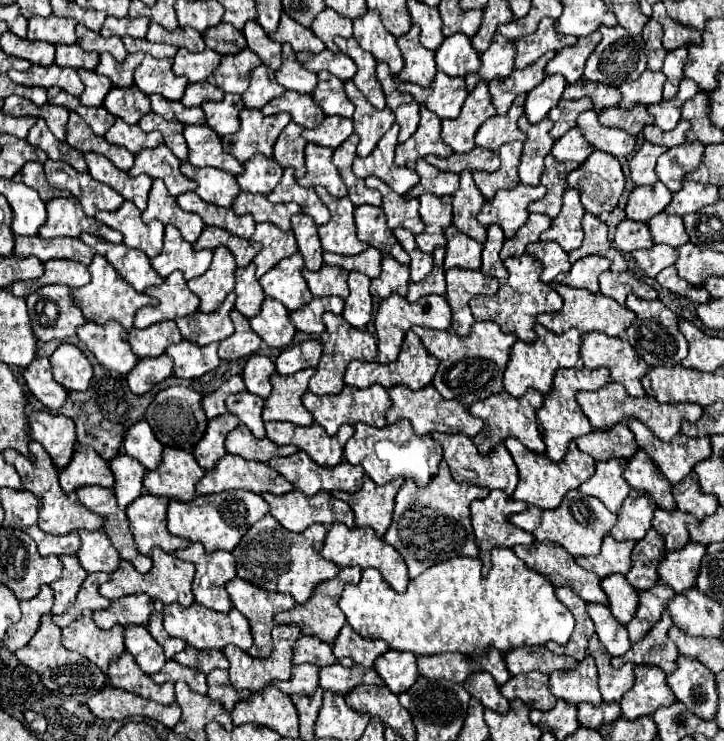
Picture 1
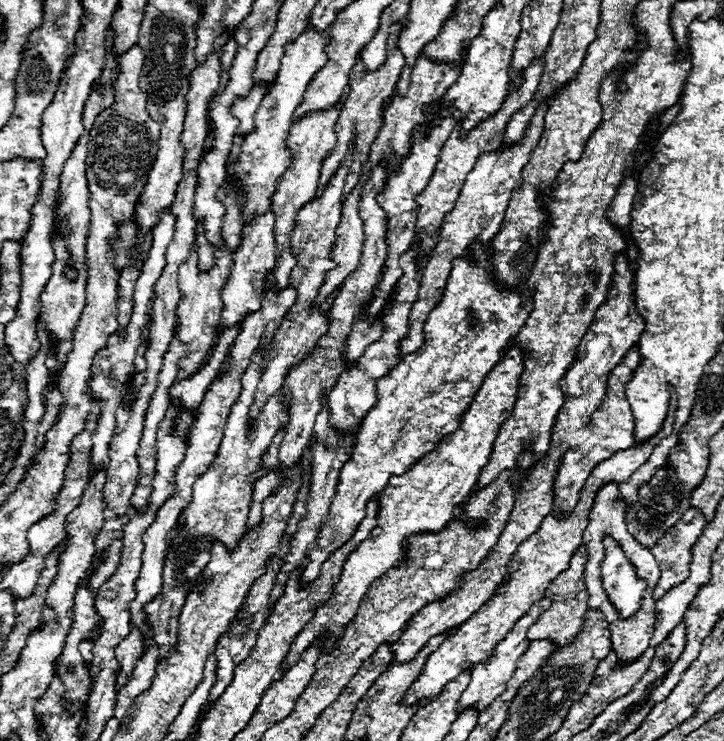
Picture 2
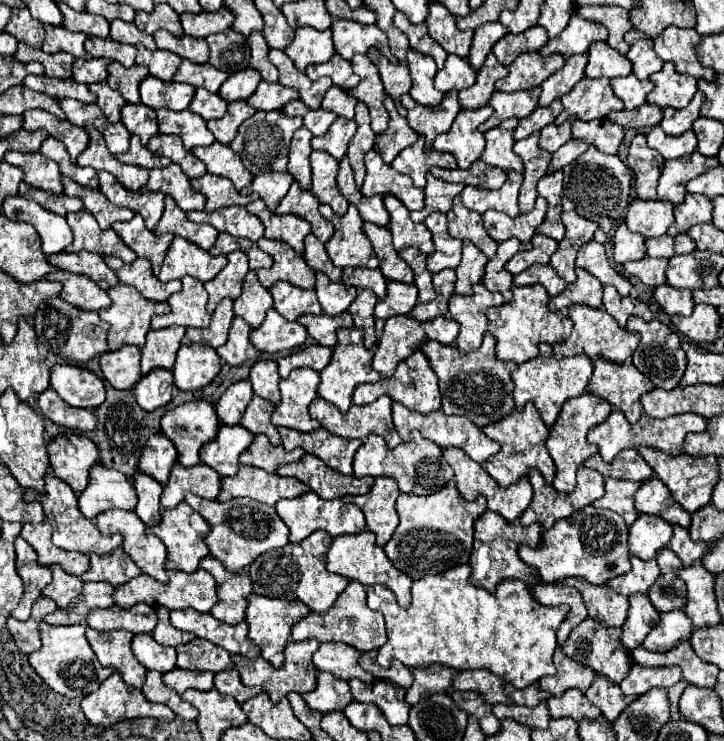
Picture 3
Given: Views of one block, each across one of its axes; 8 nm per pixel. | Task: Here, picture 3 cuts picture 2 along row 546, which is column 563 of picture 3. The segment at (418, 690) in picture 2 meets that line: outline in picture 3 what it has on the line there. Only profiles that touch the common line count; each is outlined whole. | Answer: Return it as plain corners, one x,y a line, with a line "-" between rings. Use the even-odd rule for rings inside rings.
586,506
572,516
558,520
550,530
542,532
542,540
538,548
518,546
520,558
534,566
542,578
542,582
556,582
568,576
578,576
588,580
590,584
606,584
610,578
628,572
630,568
630,552
628,552
628,526
620,514
612,510
600,510
594,506

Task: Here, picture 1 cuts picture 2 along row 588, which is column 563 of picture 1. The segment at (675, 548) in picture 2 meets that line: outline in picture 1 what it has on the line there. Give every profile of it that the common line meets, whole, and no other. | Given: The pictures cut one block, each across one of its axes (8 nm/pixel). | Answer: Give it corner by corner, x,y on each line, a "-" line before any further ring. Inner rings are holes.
540,646
540,648
514,648
512,652
506,652
504,656
504,662
506,662
506,668
510,672
510,676
516,676
516,674
526,674
526,672
532,672
532,670
538,670
538,672
554,672
554,670
568,670
568,668
576,668
576,660
572,660
572,656
558,656
558,654
552,654
548,648

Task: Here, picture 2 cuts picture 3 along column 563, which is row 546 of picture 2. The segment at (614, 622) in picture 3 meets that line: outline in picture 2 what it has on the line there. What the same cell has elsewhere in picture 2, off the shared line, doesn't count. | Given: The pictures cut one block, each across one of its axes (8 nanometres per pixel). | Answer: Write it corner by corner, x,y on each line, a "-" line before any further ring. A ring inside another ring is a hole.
580,546
576,550
576,556
572,556
572,564
568,570
564,570
560,576
556,576
556,580
548,586
548,590
544,592
544,598
552,600
552,606
548,610
544,610
540,614
540,620
536,620
536,624
532,624
532,628
528,630
528,640
550,640
554,642
556,648
564,648
568,646
576,634
582,628
584,622
584,612
588,610
588,592
586,592
586,584
584,584
584,568
588,562
588,554
586,548

